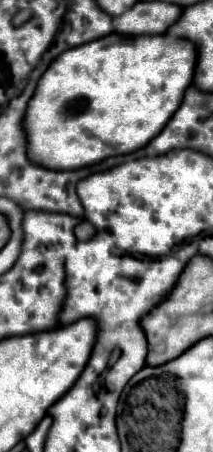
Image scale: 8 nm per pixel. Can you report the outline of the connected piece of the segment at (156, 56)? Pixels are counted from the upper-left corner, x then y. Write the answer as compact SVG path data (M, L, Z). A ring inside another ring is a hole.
M106 35L64 51L42 73L26 107L22 123L28 159L42 169L74 171L146 147L178 109L182 91L190 85L190 75L194 75L194 45L186 39L166 39L166 35Z

